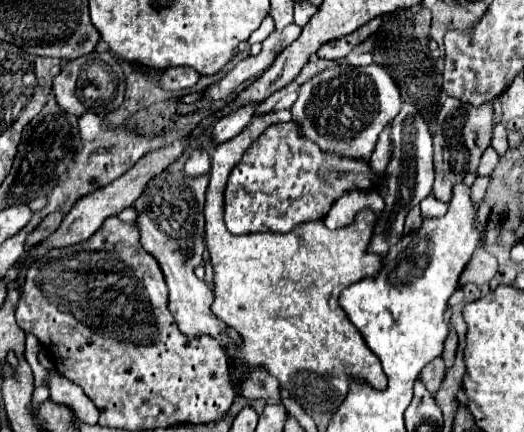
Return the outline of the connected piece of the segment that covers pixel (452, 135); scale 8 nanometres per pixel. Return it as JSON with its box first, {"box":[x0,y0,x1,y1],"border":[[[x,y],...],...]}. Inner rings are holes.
{"box":[434,98,494,202],"border":[[[448,98],[442,106],[442,112],[436,120],[434,132],[434,196],[442,202],[452,200],[454,184],[462,182],[468,172],[476,172],[478,162],[484,150],[492,144],[492,128],[494,128],[494,108],[492,104],[482,104],[474,108],[472,104],[462,104],[454,98]]]}

